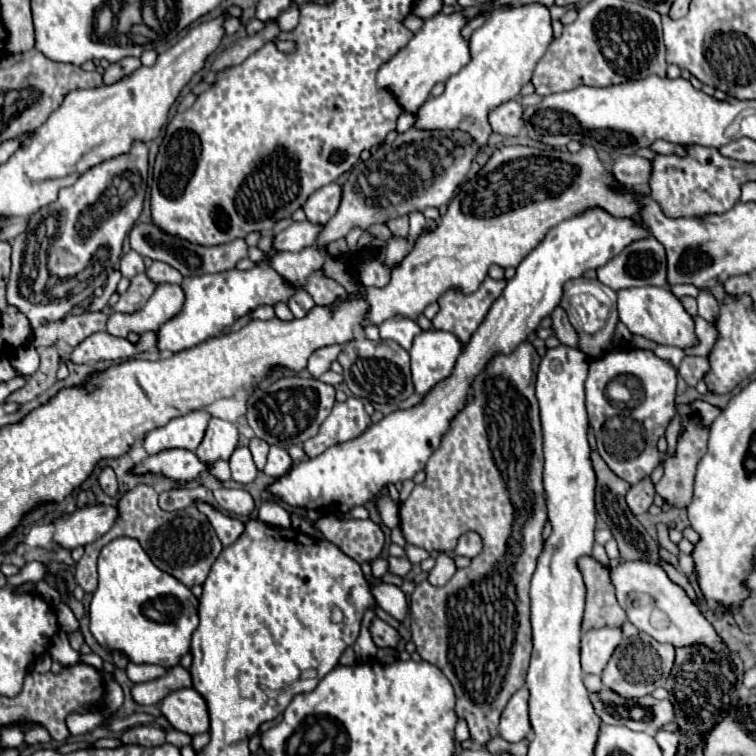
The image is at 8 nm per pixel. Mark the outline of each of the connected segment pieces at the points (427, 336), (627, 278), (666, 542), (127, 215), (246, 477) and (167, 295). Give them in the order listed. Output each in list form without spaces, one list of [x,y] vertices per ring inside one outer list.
[[[436,329],[422,331],[410,349],[412,383],[416,393],[426,395],[434,385],[450,377],[460,351],[462,347],[452,333]]]
[[[646,237],[628,245],[614,261],[608,261],[598,269],[598,279],[618,289],[658,285],[670,289],[666,281],[666,251],[656,237]]]
[[[656,527],[656,533],[658,533],[658,541],[660,541],[660,545],[664,547],[664,549],[668,549],[670,553],[674,553],[674,555],[678,555],[678,547],[668,539],[668,529],[666,527]]]
[[[134,141],[128,153],[112,157],[102,165],[94,165],[82,177],[78,177],[74,185],[60,189],[60,195],[52,205],[26,217],[28,229],[12,241],[12,269],[6,285],[6,303],[26,315],[26,319],[30,321],[30,329],[64,319],[72,307],[92,297],[94,289],[106,283],[108,273],[120,261],[122,243],[128,231],[140,217],[142,201],[146,195],[146,179],[148,145],[142,141]]]
[[[238,447],[232,457],[230,457],[230,469],[232,469],[232,479],[238,483],[252,483],[258,469],[252,461],[252,453],[248,447]]]
[[[158,285],[154,295],[148,299],[144,309],[126,315],[126,313],[112,313],[108,319],[106,331],[116,337],[126,337],[128,331],[146,333],[158,331],[162,323],[174,317],[184,303],[184,293],[180,285]]]

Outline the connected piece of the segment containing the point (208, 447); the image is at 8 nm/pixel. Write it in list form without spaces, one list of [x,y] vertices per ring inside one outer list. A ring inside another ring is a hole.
[[[212,417],[200,447],[196,449],[196,455],[206,463],[214,463],[216,459],[228,459],[230,453],[236,449],[236,445],[238,445],[238,427],[230,421]]]

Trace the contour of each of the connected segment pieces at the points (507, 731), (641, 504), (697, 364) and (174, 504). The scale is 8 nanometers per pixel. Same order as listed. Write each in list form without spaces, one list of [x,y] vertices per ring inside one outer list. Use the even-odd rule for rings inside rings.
[[[522,687],[518,689],[508,705],[502,711],[500,725],[498,725],[498,735],[506,739],[508,743],[522,741],[530,733],[530,719],[528,719],[528,689]]]
[[[644,477],[644,479],[640,479],[636,485],[630,487],[630,491],[628,491],[628,495],[626,495],[626,503],[628,503],[628,507],[632,509],[632,513],[642,515],[642,513],[646,513],[648,507],[654,503],[654,495],[656,495],[656,491],[654,491],[652,479],[650,479],[650,477]]]
[[[686,355],[682,359],[682,363],[678,365],[680,377],[692,387],[696,387],[696,383],[704,377],[706,371],[708,371],[708,359],[706,357],[688,357]]]
[[[200,485],[200,487],[194,487],[194,489],[178,487],[178,489],[172,489],[172,491],[166,491],[166,493],[160,495],[160,507],[164,511],[178,511],[178,509],[184,509],[184,507],[192,505],[194,499],[210,501],[212,491],[206,485]]]

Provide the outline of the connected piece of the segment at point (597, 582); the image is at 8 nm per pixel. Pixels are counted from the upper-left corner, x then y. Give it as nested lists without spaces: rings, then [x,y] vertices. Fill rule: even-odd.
[[[582,557],[580,571],[584,575],[584,583],[588,589],[582,629],[588,631],[596,627],[606,627],[606,625],[612,625],[612,627],[622,625],[626,621],[626,613],[616,601],[608,567],[600,565],[592,557]]]

